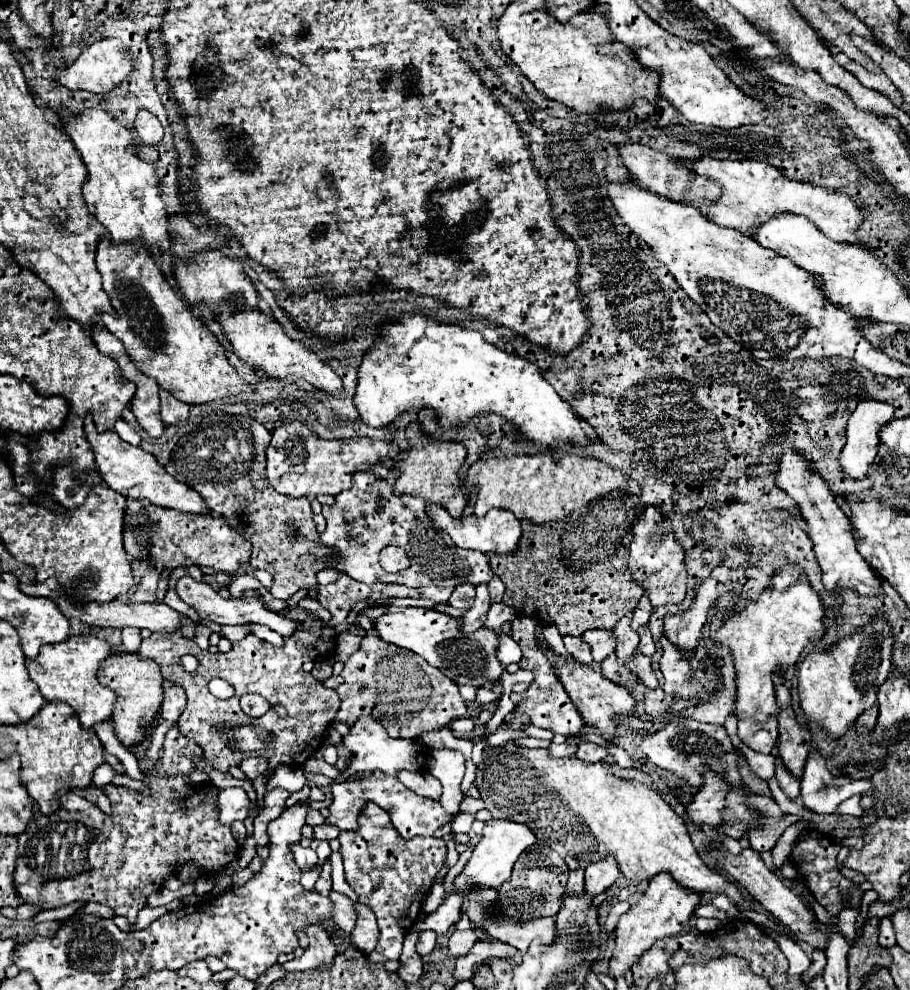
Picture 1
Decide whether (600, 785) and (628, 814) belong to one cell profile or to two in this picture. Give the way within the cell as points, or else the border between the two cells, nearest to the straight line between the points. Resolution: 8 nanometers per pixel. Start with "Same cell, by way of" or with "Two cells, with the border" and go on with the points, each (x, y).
Same cell, by way of (608, 808)

